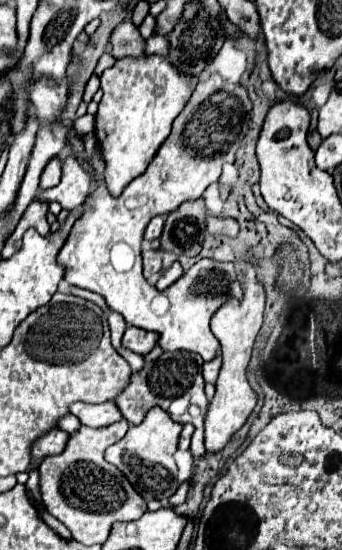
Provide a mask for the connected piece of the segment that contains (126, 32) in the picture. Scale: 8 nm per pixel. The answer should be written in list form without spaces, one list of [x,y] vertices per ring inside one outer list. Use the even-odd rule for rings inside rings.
[[[128,20],[116,26],[110,38],[110,54],[120,60],[126,56],[144,56],[144,40],[138,28]]]

